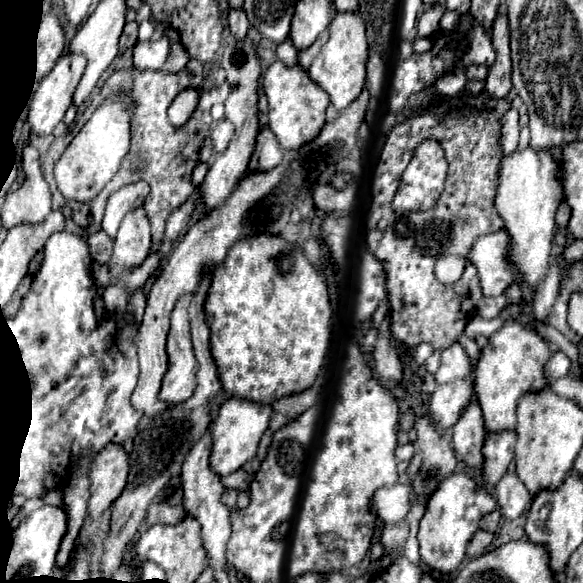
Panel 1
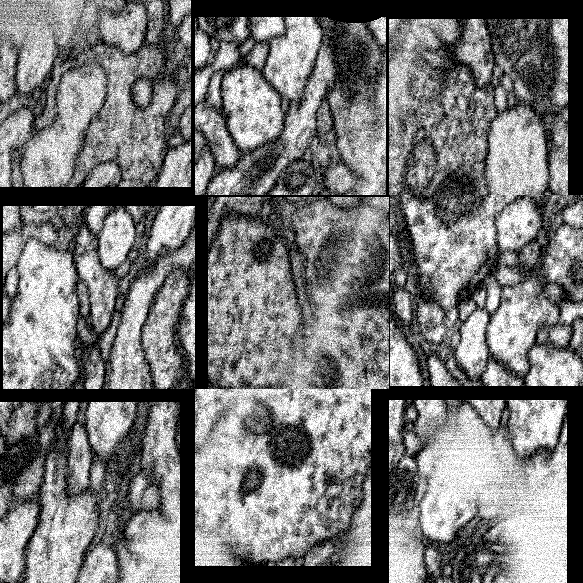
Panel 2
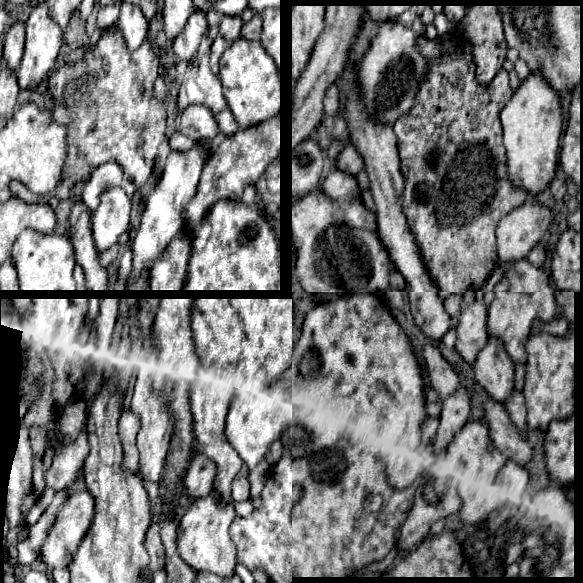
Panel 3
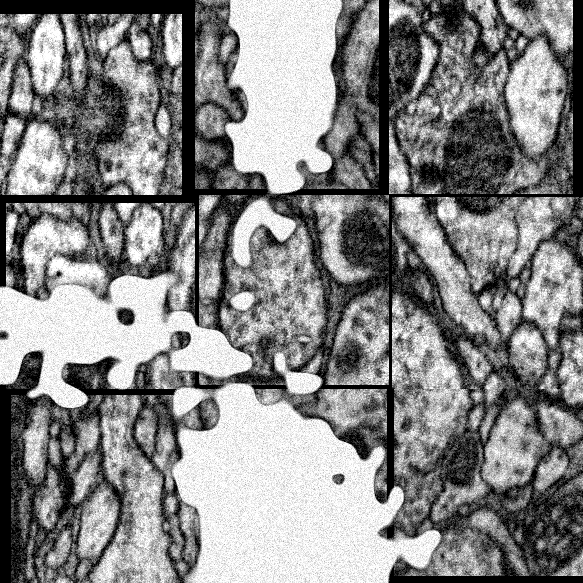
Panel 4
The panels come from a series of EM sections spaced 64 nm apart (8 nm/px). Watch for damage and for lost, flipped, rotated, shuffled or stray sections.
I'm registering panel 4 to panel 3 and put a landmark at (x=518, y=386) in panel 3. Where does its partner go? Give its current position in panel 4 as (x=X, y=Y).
(x=555, y=376)

